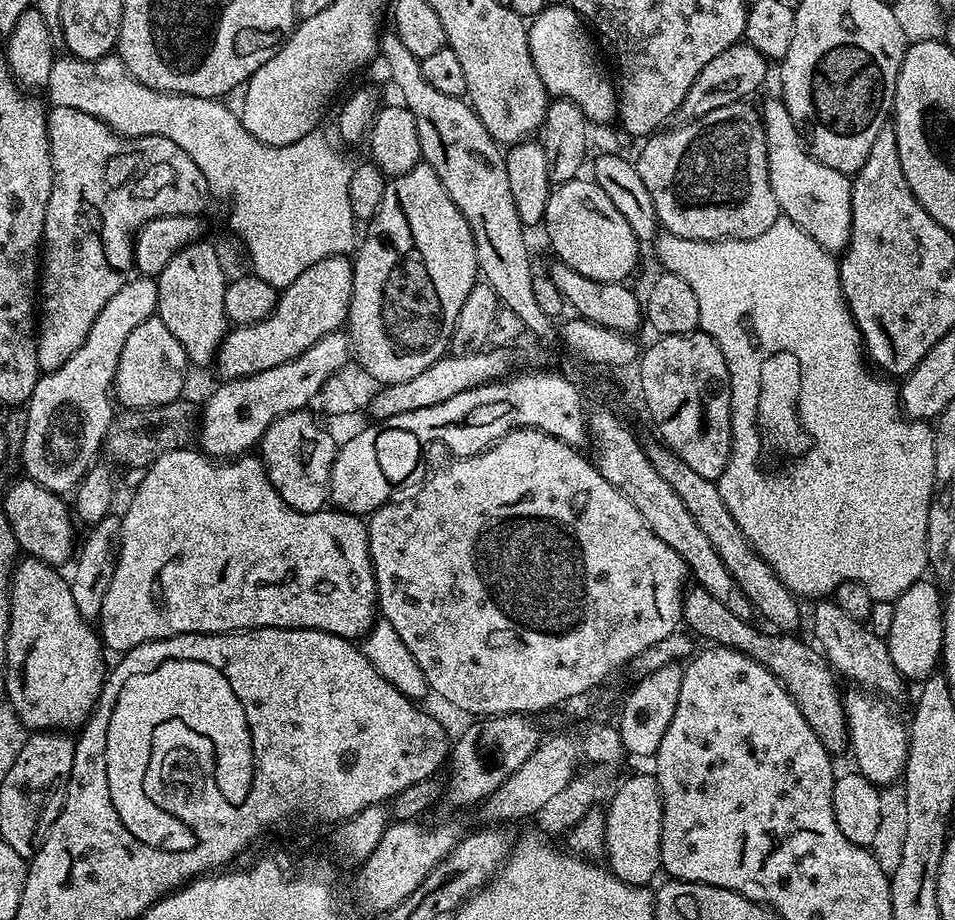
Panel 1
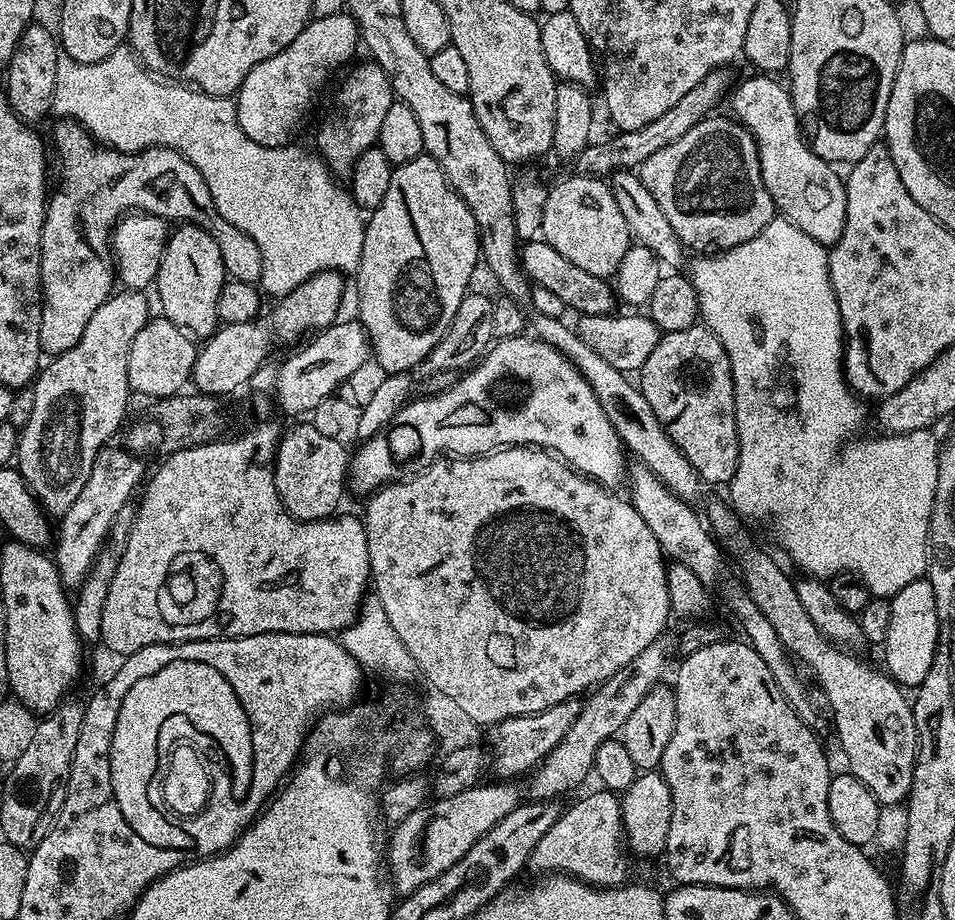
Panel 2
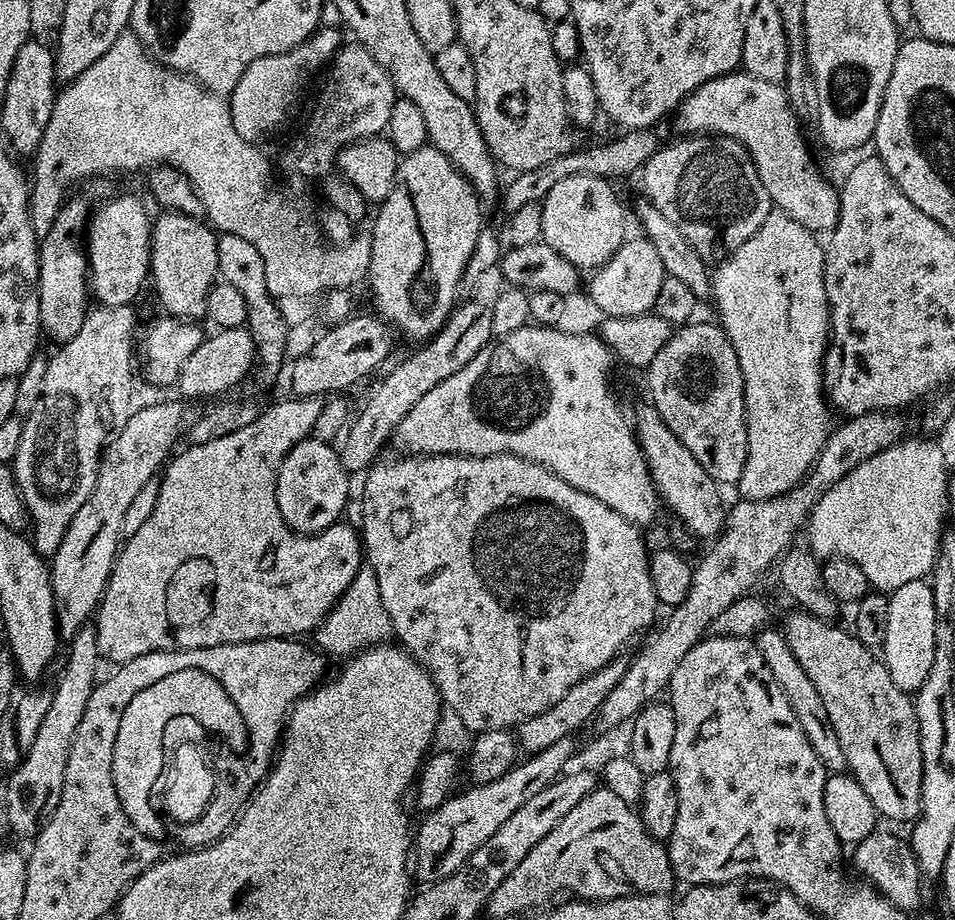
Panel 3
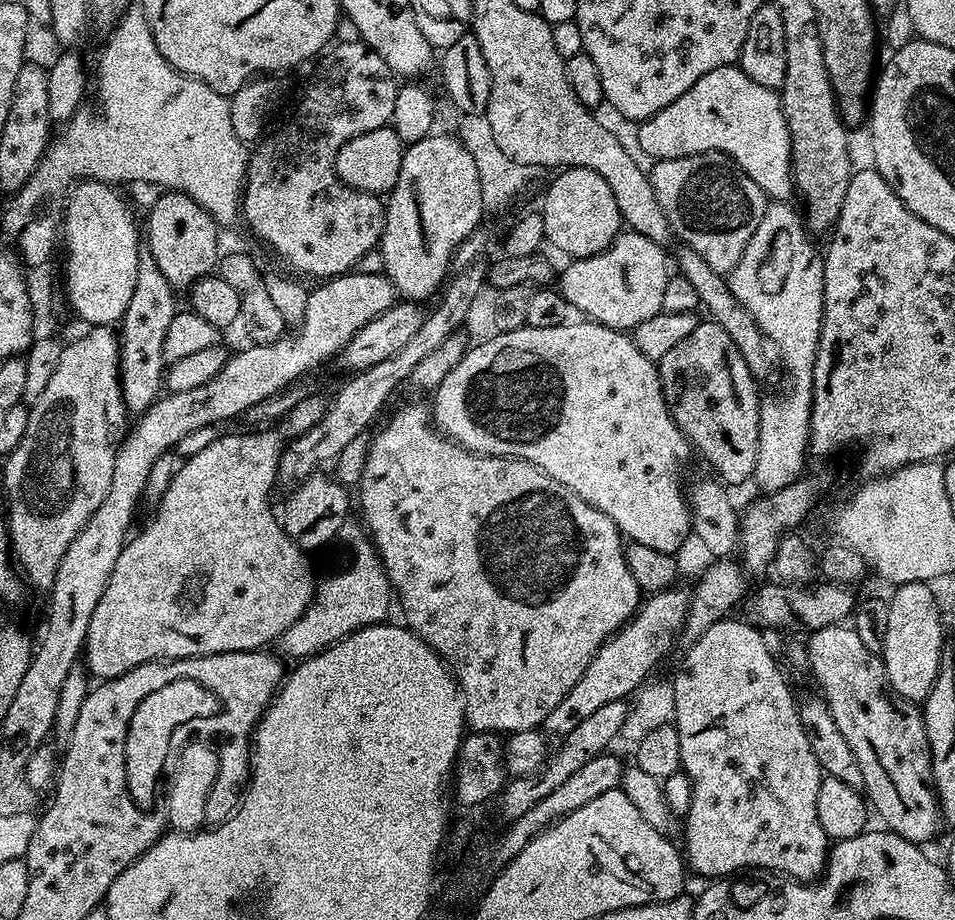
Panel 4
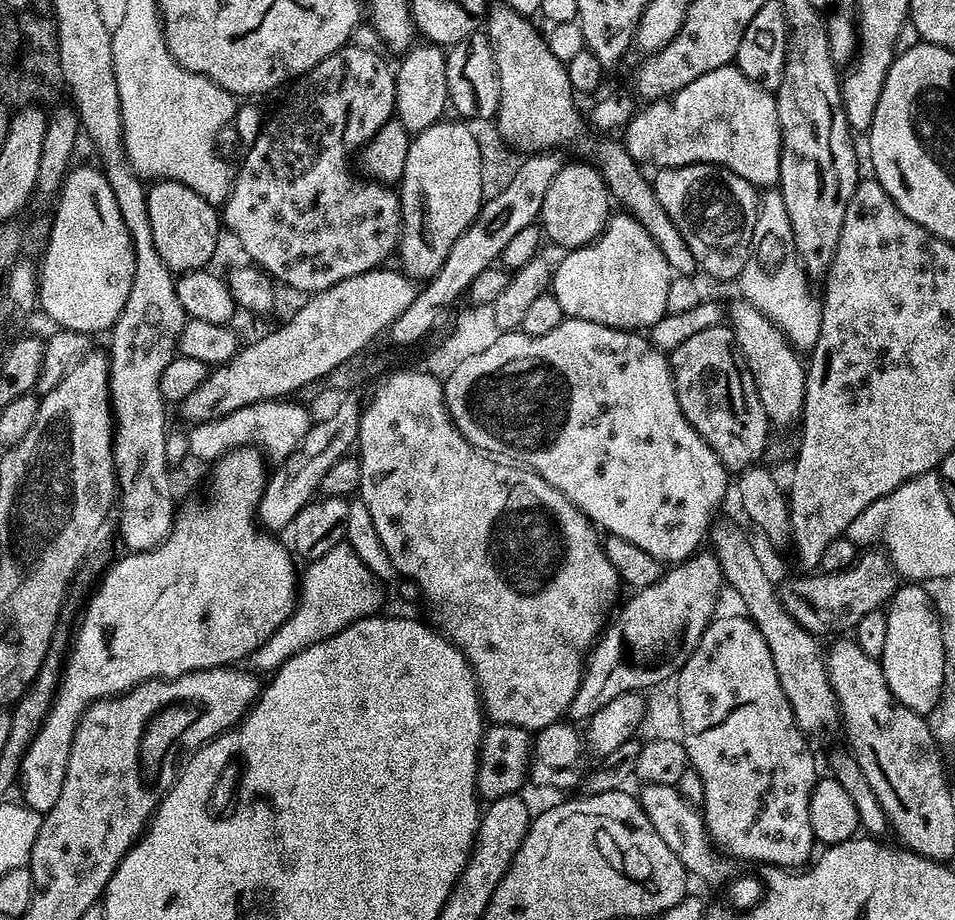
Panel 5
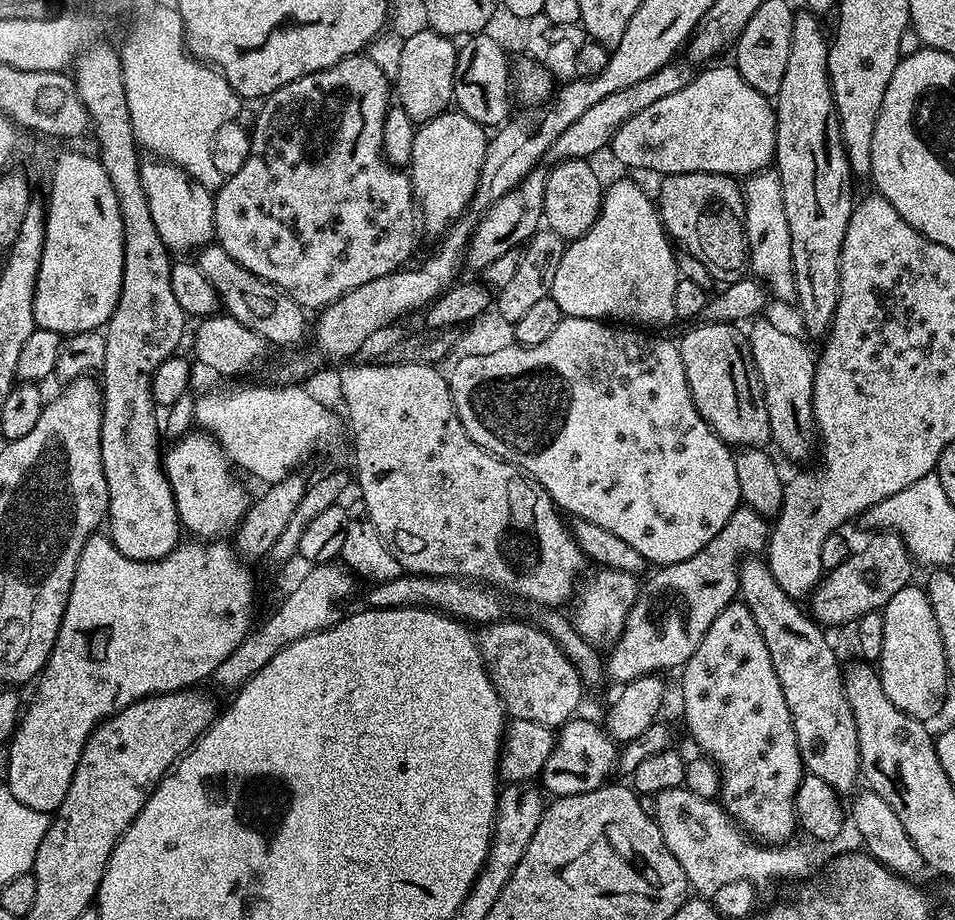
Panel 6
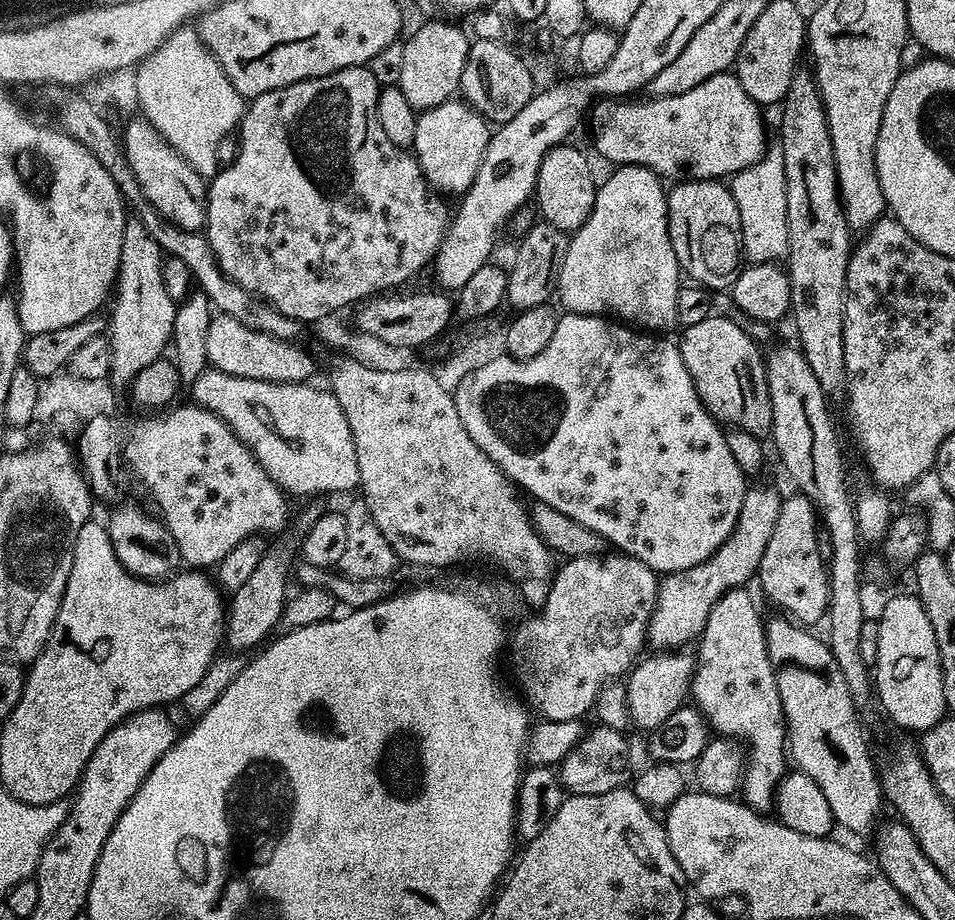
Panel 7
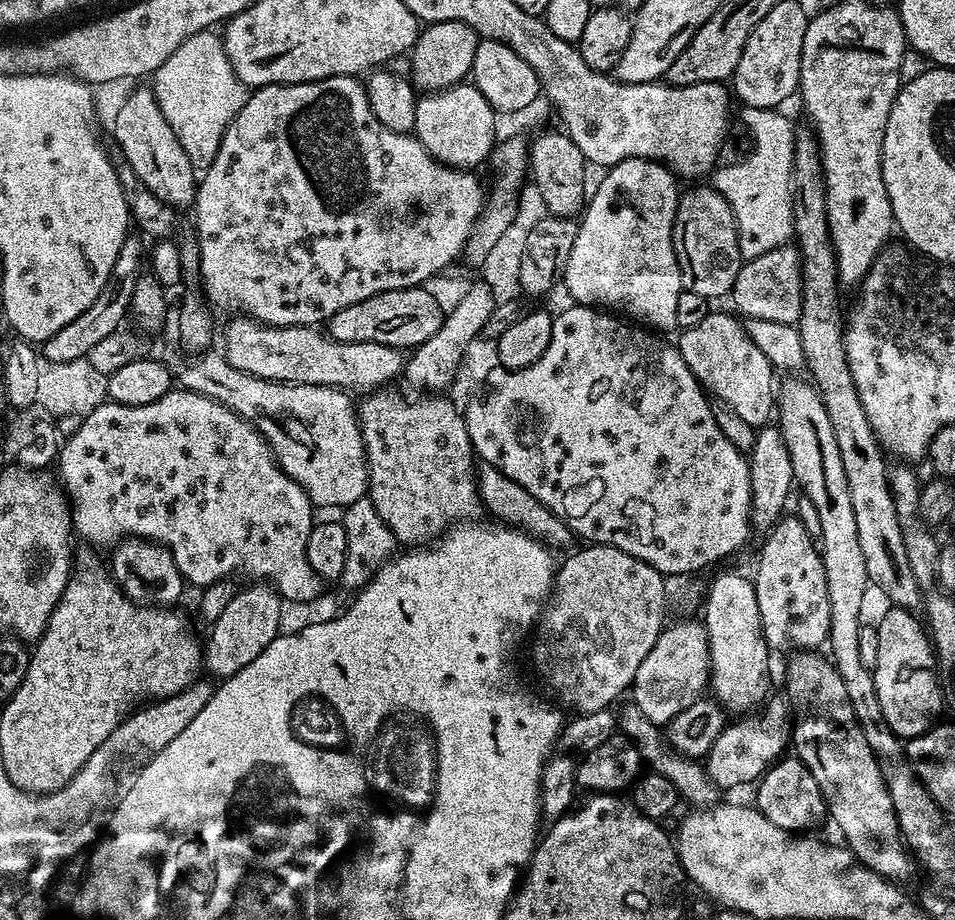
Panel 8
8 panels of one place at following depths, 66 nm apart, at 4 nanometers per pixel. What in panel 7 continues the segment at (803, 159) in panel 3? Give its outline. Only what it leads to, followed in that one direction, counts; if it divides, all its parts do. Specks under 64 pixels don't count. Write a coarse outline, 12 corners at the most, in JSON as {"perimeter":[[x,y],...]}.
{"perimeter":[[731,71],[604,98],[596,148],[668,182],[720,180],[770,141]]}

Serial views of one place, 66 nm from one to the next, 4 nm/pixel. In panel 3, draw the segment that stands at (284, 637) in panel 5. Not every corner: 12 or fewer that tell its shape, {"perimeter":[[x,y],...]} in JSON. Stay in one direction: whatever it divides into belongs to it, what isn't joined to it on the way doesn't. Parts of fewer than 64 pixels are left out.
{"perimeter":[[363,565],[314,633],[343,658],[385,643],[392,623]]}

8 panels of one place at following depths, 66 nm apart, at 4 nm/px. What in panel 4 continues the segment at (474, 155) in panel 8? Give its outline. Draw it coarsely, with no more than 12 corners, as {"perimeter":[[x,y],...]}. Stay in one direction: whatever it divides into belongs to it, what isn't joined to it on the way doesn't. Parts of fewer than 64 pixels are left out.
{"perimeter":[[463,142],[407,145],[386,196],[383,275],[435,297],[485,216]]}

